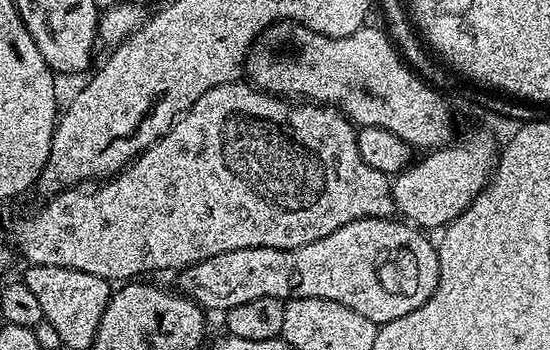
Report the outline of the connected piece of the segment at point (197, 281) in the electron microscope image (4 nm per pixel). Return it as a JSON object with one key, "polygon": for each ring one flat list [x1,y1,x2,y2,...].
{"polygon":[[364,217,303,247,243,247,239,251,223,251,223,255,211,255,211,259,203,259,197,265,188,265,186,269,180,270,176,274,176,288,206,311,224,311,239,307,239,303,264,297,274,297,283,302,327,299,331,303,343,303,343,307,351,307,351,311,359,311,359,315,371,319,380,327,423,307,439,283,437,246,424,236,428,237,420,228,401,219]]}

